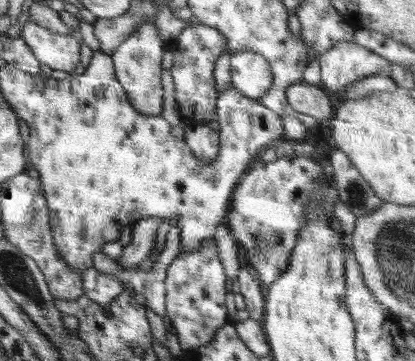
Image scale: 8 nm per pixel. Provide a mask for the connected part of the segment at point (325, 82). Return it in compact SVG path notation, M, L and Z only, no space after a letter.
M344 40L320 54L316 60L321 69L320 87L332 92L343 92L348 85L364 77L380 75L390 64L371 49Z

